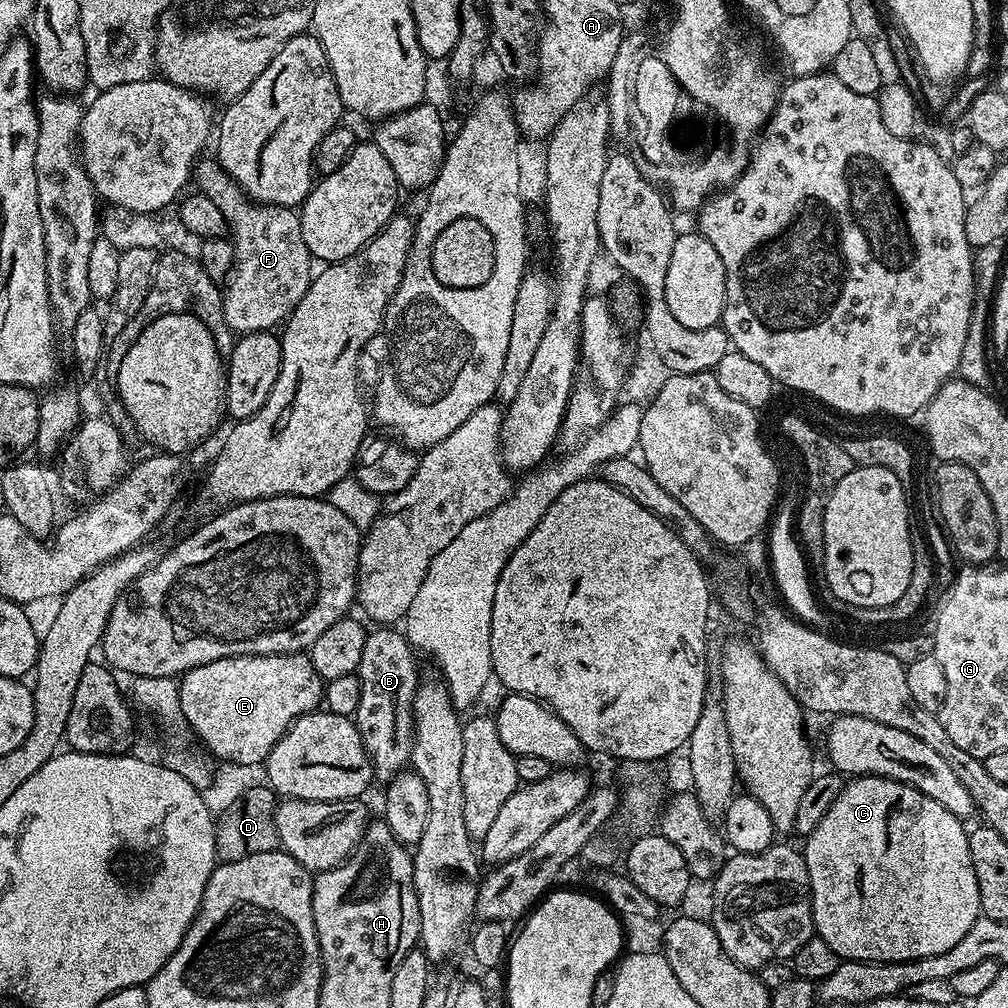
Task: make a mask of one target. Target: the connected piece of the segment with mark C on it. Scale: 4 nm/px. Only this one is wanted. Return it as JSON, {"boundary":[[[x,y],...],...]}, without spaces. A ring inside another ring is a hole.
{"boundary":[[[857,776],[849,779],[830,806],[830,810],[826,810],[822,822],[818,822],[818,826],[814,826],[812,833],[803,841],[802,855],[810,878],[812,926],[815,935],[821,936],[826,946],[830,946],[830,950],[834,950],[834,954],[838,954],[841,960],[902,962],[946,954],[946,950],[951,950],[982,915],[978,878],[974,878],[974,866],[968,845],[969,829],[964,828],[964,824],[965,821],[961,817],[950,814],[946,806],[934,802],[934,798],[926,798],[926,794],[922,794],[922,790],[914,790],[914,786],[906,786],[902,782],[881,776]]]}

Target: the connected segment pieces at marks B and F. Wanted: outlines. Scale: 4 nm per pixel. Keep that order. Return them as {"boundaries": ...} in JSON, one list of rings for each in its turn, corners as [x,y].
{"boundaries":[[[[380,626],[374,630],[368,632],[362,648],[362,660],[356,671],[360,690],[354,719],[363,746],[371,758],[373,777],[387,782],[403,771],[411,759],[413,698],[420,674],[416,670],[414,650],[399,629]]],[[[204,158],[197,163],[194,184],[207,194],[218,210],[222,210],[226,232],[233,246],[235,264],[223,289],[225,322],[236,334],[279,329],[294,306],[302,302],[313,280],[311,262],[314,257],[302,239],[299,215],[290,208],[257,204],[212,158]]]]}

